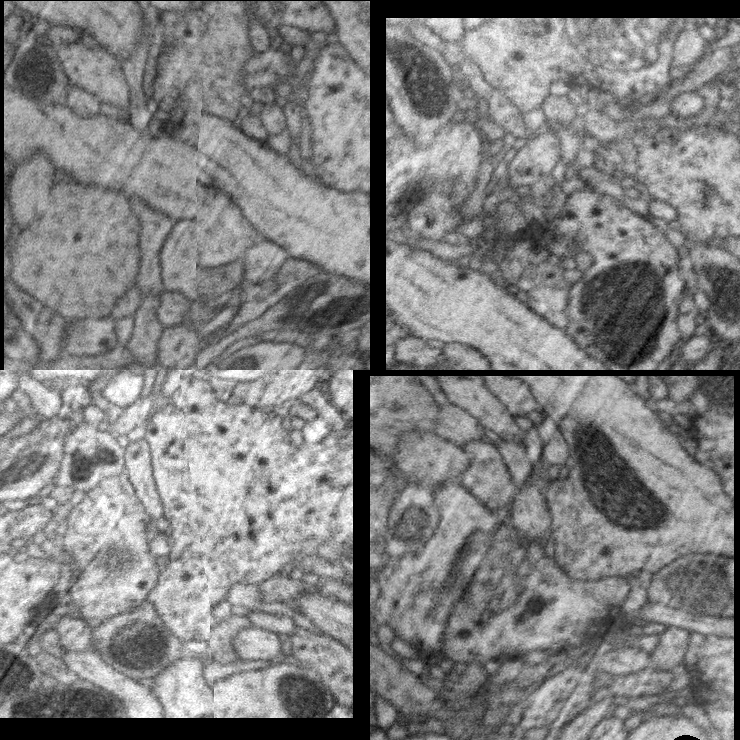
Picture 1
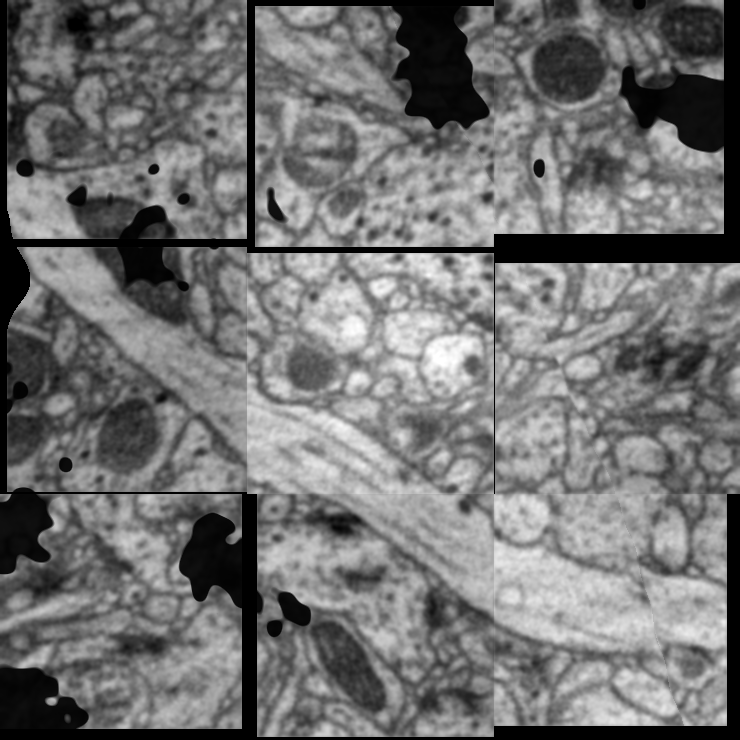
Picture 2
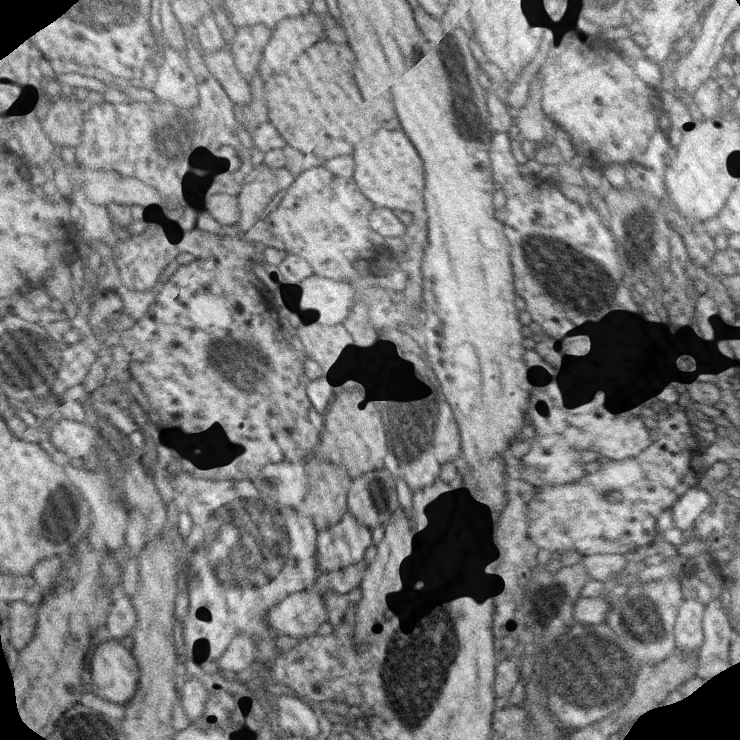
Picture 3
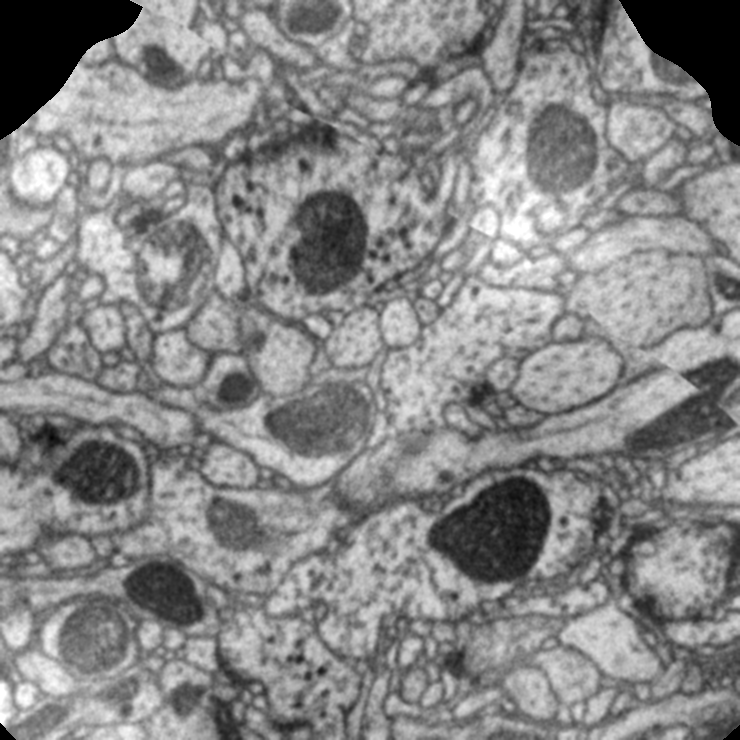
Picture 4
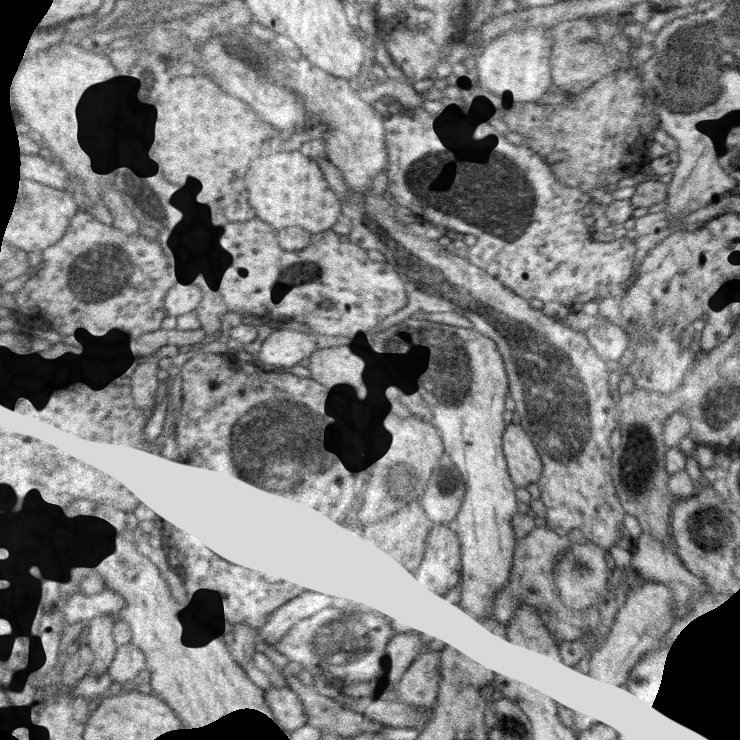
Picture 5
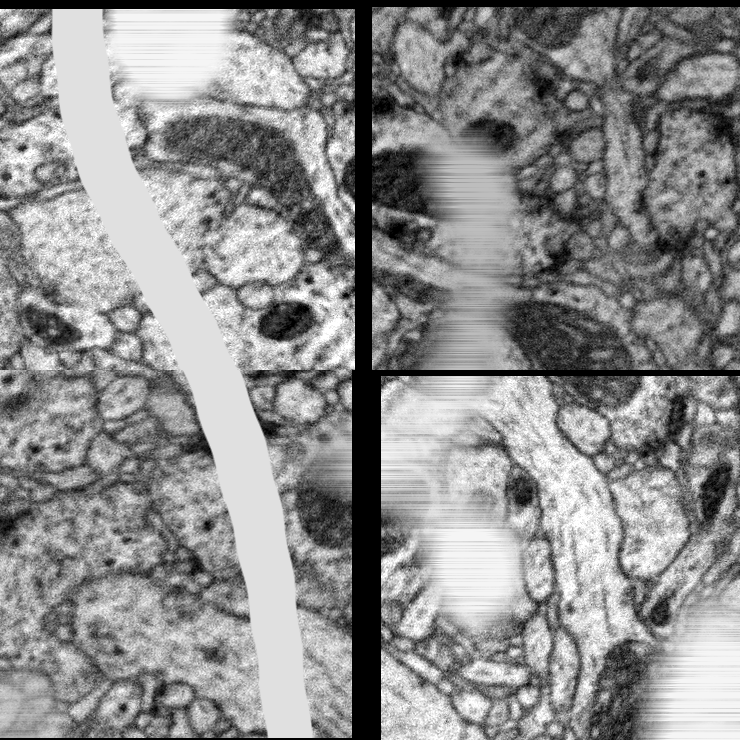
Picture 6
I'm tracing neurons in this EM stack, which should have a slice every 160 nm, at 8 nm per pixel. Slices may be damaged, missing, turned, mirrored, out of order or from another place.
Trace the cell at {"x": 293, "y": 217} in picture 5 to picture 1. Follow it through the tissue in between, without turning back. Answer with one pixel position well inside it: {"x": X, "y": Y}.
{"x": 208, "y": 227}

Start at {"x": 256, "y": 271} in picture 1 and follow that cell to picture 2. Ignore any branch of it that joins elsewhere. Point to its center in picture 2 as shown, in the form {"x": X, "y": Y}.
{"x": 458, "y": 480}

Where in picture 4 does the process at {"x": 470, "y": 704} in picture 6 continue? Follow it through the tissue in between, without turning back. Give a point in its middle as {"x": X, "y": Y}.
{"x": 142, "y": 183}

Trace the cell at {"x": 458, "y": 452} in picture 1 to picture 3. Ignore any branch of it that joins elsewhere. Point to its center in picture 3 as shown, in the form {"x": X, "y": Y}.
{"x": 329, "y": 489}

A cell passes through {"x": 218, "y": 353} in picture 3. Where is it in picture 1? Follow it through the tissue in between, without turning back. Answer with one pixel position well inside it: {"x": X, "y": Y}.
{"x": 237, "y": 497}

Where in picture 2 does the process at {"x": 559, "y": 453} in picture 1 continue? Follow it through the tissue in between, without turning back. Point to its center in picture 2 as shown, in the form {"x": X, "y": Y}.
{"x": 200, "y": 303}

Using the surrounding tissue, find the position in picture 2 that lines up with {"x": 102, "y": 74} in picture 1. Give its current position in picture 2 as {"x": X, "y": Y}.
{"x": 628, "y": 683}

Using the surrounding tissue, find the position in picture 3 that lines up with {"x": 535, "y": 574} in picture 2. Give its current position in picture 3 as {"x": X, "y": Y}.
{"x": 426, "y": 111}

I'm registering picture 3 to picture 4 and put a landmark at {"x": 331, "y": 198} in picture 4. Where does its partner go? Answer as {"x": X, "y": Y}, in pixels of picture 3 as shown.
{"x": 204, "y": 363}

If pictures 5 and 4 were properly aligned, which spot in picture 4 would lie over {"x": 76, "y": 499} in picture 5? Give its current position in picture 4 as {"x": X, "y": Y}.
{"x": 369, "y": 32}

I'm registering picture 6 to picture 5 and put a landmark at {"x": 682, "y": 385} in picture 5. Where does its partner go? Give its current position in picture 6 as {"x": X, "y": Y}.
{"x": 706, "y": 284}

